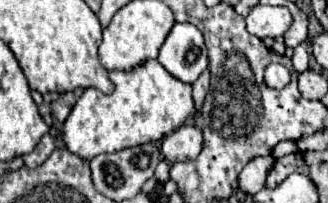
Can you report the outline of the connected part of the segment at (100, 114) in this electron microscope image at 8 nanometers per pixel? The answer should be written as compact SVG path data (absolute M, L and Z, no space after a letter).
M145 60L127 72L115 70L111 72L111 80L115 84L111 96L87 88L63 124L65 146L79 158L91 160L103 152L157 142L195 112L191 84L177 80L157 60Z

